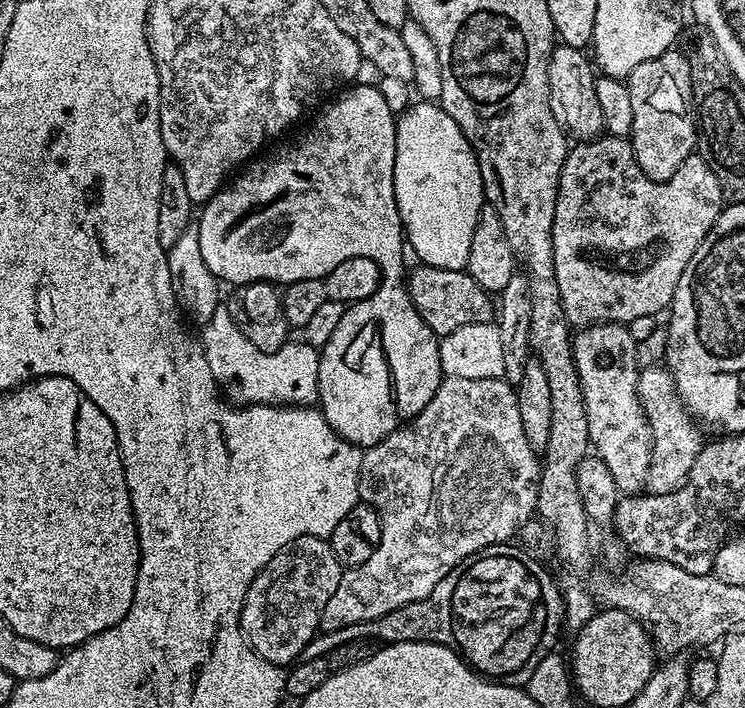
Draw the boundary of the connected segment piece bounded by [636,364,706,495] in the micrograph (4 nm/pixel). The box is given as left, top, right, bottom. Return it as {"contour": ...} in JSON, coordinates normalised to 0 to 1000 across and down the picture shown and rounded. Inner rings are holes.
{"contour":[[[878,514],[870,520],[859,520],[854,556],[864,576],[877,616],[875,640],[864,689],[878,699],[899,698],[917,685],[922,669],[933,655],[933,648],[937,647],[940,634],[948,626],[948,617],[940,612],[941,600],[925,588],[918,566],[907,554],[905,534],[895,518]]]}

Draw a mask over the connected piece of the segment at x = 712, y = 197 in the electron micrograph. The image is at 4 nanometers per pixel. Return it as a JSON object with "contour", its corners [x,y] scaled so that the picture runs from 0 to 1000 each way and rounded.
{"contour":[[[807,189],[797,198],[785,198],[764,208],[762,222],[754,234],[754,246],[749,257],[749,280],[744,291],[744,319],[741,321],[741,346],[744,347],[744,394],[749,404],[752,431],[757,439],[757,448],[769,465],[780,466],[789,459],[808,456],[827,456],[843,459],[851,455],[851,449],[867,449],[881,446],[886,439],[895,436],[905,421],[905,410],[910,410],[910,393],[915,393],[915,381],[932,364],[932,353],[937,353],[940,343],[948,336],[948,331],[958,319],[968,299],[974,292],[972,271],[966,266],[964,251],[958,240],[937,218],[926,219],[915,234],[898,254],[874,254],[856,234],[856,229],[848,216],[848,205],[839,194]]]}

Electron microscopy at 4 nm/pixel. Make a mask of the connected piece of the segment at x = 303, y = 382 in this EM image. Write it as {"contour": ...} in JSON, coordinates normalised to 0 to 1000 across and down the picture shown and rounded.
{"contour":[[[301,432],[290,435],[285,448],[272,453],[271,463],[271,484],[277,511],[282,511],[282,528],[287,528],[297,555],[313,572],[419,573],[426,569],[430,510],[426,493],[407,483],[388,483],[366,497],[346,494],[346,489],[325,472],[311,442]]]}

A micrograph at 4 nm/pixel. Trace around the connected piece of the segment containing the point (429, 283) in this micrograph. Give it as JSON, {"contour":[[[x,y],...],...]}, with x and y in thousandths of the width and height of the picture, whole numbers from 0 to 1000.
{"contour":[[[564,373],[549,383],[545,390],[548,414],[561,438],[566,444],[566,455],[577,460],[577,466],[587,477],[603,475],[615,460],[632,458],[659,458],[664,453],[668,439],[662,419],[651,412],[627,383],[588,381],[576,373]]]}

